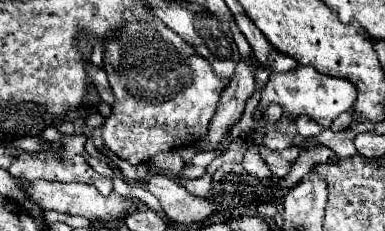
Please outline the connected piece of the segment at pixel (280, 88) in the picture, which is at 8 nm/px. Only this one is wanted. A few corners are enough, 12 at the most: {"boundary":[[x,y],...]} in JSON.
{"boundary":[[299,65],[275,73],[259,107],[279,103],[293,119],[327,129],[357,101],[349,79]]}

